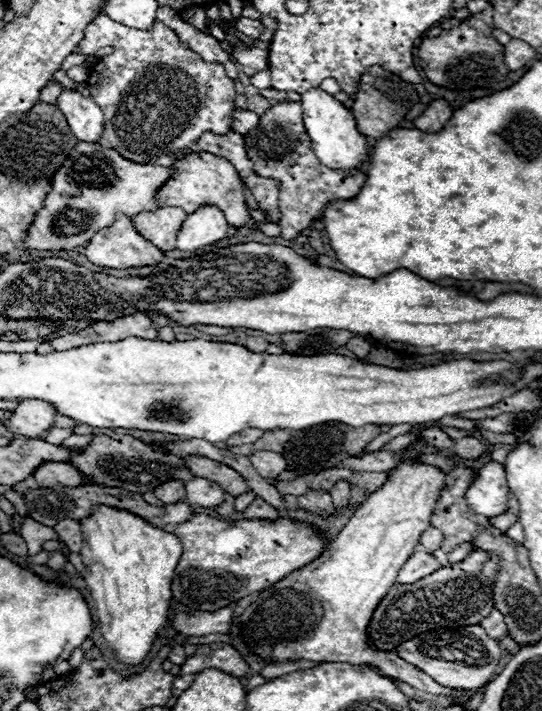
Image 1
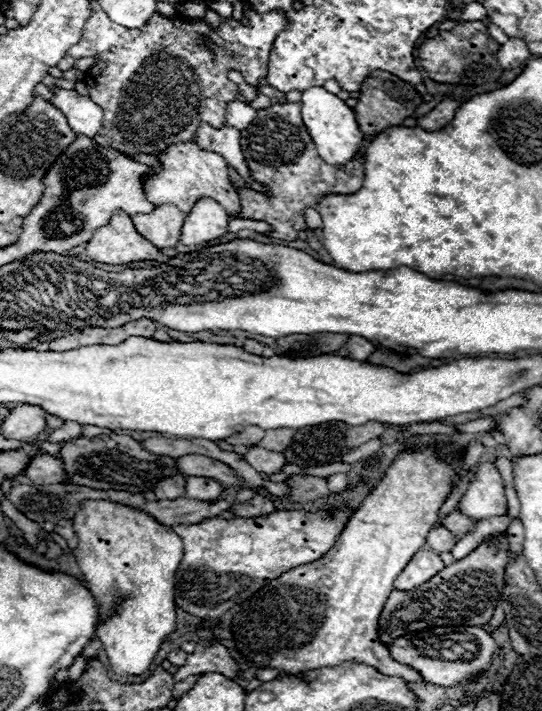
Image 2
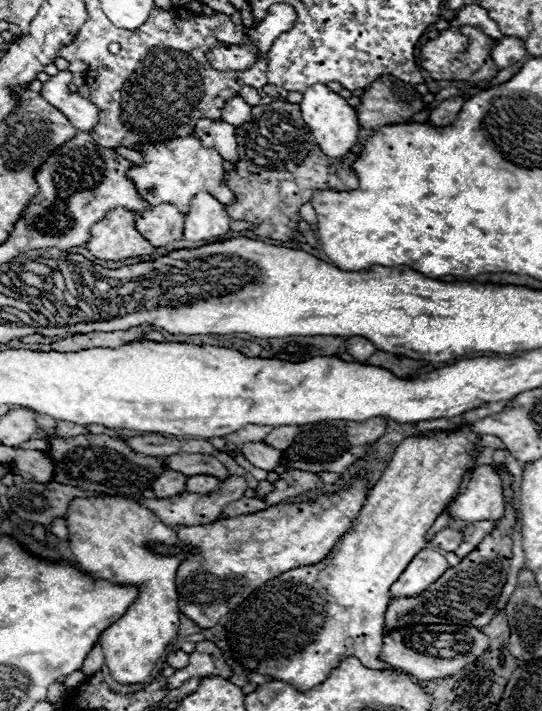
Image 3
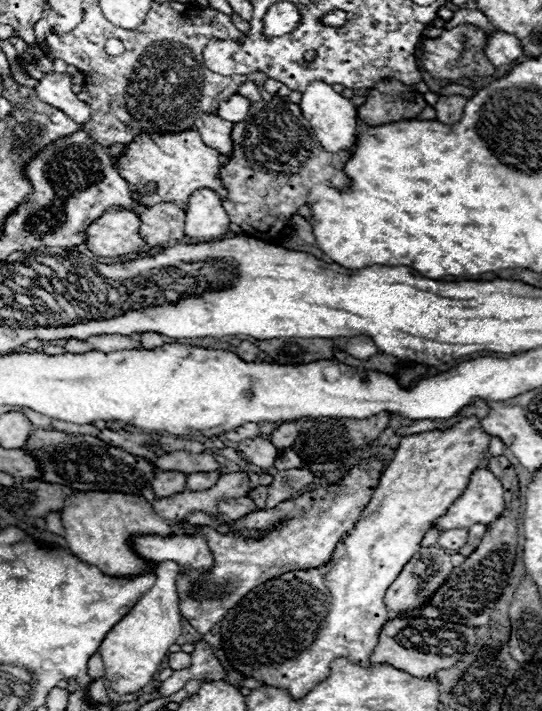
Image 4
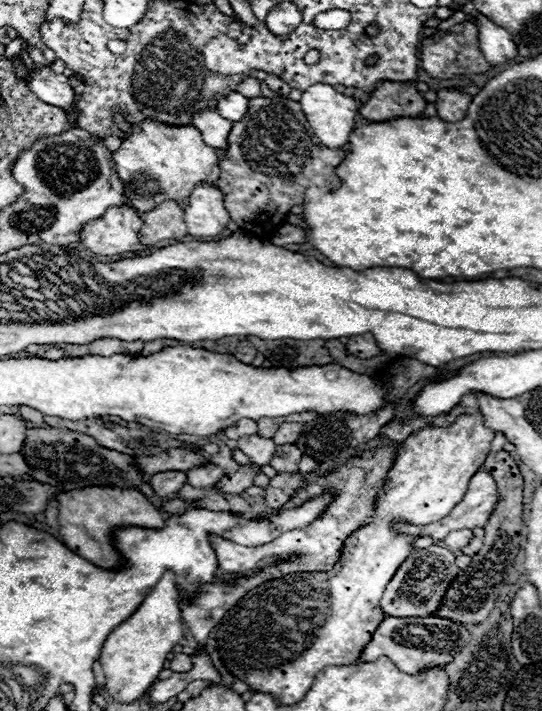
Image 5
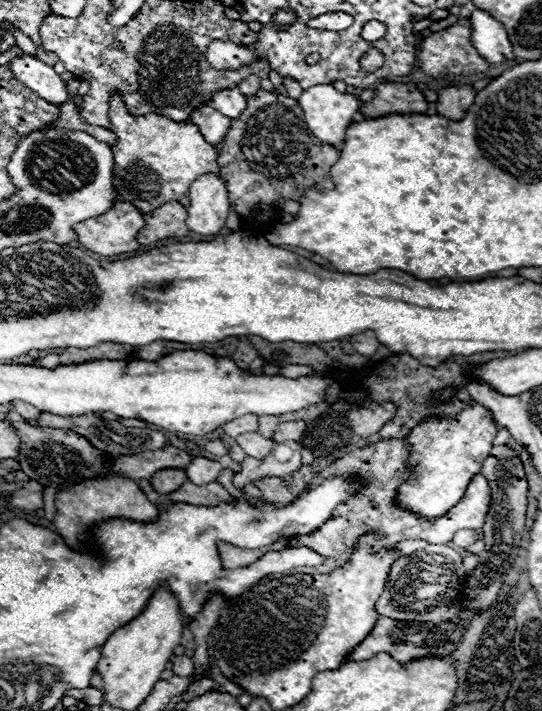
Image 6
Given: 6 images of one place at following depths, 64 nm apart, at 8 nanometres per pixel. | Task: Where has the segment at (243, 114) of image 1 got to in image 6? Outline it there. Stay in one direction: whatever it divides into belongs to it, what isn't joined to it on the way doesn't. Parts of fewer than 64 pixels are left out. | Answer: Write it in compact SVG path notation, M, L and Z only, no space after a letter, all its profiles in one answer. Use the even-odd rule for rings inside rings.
M228 88L228 90L220 90L212 96L212 106L228 116L228 118L238 118L244 110L246 110L246 96L238 90L238 88Z

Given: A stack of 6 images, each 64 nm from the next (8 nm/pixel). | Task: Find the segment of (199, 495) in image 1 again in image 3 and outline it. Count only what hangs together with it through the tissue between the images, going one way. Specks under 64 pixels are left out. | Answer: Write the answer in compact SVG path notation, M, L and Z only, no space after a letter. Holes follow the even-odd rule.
M190 476L186 482L186 492L190 494L212 494L220 488L220 480L212 476Z

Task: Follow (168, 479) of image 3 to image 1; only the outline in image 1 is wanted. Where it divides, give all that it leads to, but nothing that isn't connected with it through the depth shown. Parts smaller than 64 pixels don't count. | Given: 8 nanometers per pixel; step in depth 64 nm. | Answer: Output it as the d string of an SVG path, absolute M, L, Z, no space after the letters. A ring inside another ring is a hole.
M170 480L168 484L162 484L160 488L154 490L154 494L164 504L176 504L176 502L184 502L186 500L184 482L180 482L180 480Z

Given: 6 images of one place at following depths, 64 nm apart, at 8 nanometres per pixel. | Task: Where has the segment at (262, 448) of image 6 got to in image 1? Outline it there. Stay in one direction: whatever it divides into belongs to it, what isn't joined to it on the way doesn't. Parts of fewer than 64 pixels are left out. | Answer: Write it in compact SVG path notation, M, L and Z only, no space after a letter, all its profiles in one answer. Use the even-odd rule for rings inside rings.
M260 450L260 452L252 452L248 458L250 458L252 466L256 468L256 472L268 480L276 480L280 476L280 472L284 472L288 468L286 460L278 452Z

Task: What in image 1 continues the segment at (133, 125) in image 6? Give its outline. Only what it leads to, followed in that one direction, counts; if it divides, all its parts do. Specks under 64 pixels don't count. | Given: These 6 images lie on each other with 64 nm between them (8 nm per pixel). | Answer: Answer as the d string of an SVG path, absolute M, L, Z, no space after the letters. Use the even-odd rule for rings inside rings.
M194 152L194 154L186 156L184 160L176 162L174 168L176 168L176 176L172 176L160 188L160 192L156 196L160 206L178 206L184 212L192 214L196 208L214 204L214 206L218 206L224 212L224 216L226 216L226 220L228 220L228 224L232 228L256 230L256 222L250 216L250 210L248 210L248 204L246 204L244 182L238 176L236 168L228 160L212 156L208 152Z

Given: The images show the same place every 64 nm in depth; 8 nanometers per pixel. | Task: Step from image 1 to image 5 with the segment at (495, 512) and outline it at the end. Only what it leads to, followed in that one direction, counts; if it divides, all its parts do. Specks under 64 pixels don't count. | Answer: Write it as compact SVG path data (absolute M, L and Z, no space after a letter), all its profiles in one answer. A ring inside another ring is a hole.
M480 470L476 476L472 476L464 500L460 500L460 504L456 504L456 508L452 508L448 516L424 528L400 524L398 530L406 534L422 534L422 536L428 534L434 540L442 540L452 530L464 530L464 528L476 528L488 524L488 518L494 506L498 504L498 498L500 496L498 496L496 482L492 480L492 476Z

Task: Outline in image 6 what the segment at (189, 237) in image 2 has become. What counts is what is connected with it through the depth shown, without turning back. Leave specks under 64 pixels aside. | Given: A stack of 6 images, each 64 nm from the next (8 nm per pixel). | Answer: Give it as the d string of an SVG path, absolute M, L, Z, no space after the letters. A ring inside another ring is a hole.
M214 174L200 176L190 186L190 206L188 212L188 228L190 232L214 236L218 234L228 216L228 192L224 180Z

